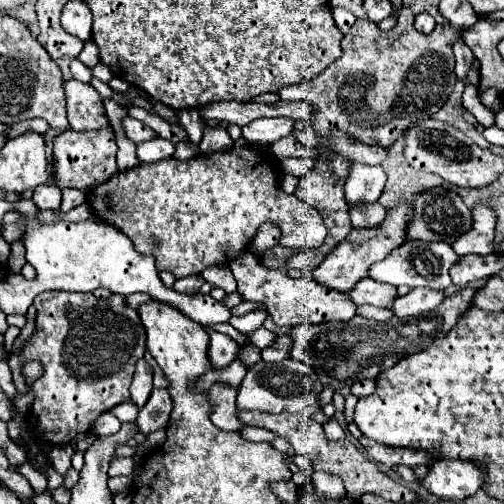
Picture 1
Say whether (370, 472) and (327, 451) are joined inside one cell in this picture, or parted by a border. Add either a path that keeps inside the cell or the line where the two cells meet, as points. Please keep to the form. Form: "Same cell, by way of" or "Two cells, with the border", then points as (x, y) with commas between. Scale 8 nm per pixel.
Same cell, by way of (348, 461)

